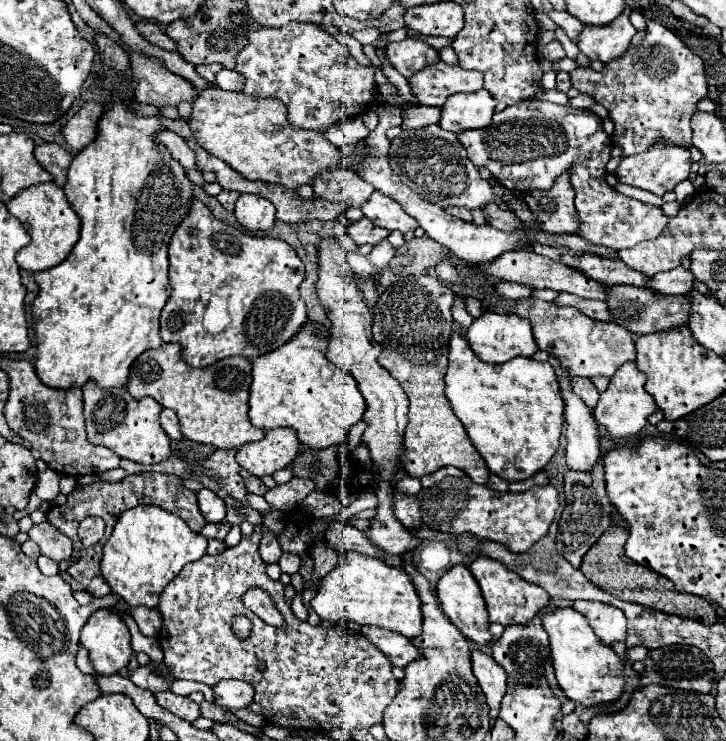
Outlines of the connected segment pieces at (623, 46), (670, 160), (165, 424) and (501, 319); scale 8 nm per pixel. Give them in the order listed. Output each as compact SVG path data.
M620 15L612 23L602 25L602 27L586 25L584 31L580 33L578 49L590 61L598 59L602 63L608 63L608 61L624 55L624 51L628 49L634 33L636 33L636 29L630 23L628 15Z
M656 143L656 147L650 147L648 153L638 153L632 157L624 157L620 165L616 167L614 175L620 183L646 189L654 195L664 195L666 191L672 191L680 181L688 179L690 175L690 151L688 147L674 147L674 143Z
M162 409L160 423L162 423L162 429L166 431L166 435L170 439L180 439L182 437L180 427L178 427L178 417L176 417L176 413L172 409Z
M484 313L480 319L472 323L472 327L466 333L470 349L476 353L476 357L484 363L506 363L514 357L532 357L538 347L532 335L532 325L528 319L520 319L516 315L498 315L498 313Z

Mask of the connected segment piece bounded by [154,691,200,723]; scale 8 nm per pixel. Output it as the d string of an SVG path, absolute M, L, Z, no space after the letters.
M160 691L154 695L158 705L162 705L164 709L172 711L176 717L188 721L188 723L194 723L198 717L200 717L200 709L198 705L188 699L188 697L182 697L182 695L174 695L172 691Z

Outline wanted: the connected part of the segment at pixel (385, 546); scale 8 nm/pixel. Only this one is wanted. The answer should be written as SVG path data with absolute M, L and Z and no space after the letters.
M380 481L376 485L378 489L378 515L376 521L370 521L368 533L364 533L372 545L388 555L404 555L406 551L416 549L422 539L414 537L410 531L406 531L400 521L392 513L392 495L386 481Z

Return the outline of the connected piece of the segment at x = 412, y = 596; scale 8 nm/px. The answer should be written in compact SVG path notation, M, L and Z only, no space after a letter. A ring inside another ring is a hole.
M344 551L338 555L338 563L320 581L318 593L310 605L320 619L328 621L354 621L358 625L374 625L402 633L408 639L420 635L422 631L422 603L410 577L402 569L386 565L380 557L370 557L356 551Z

